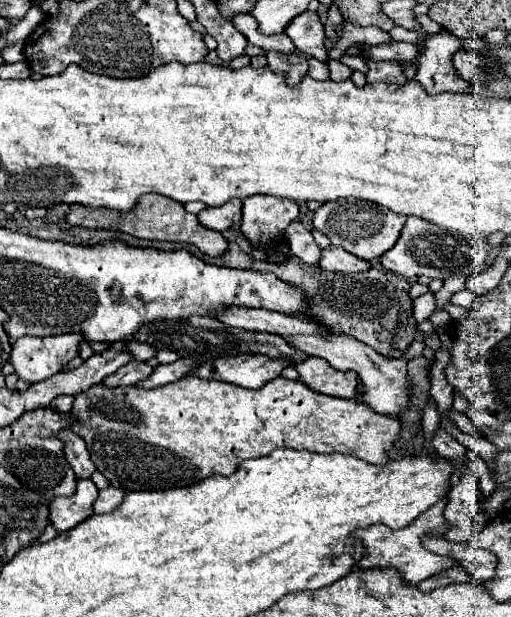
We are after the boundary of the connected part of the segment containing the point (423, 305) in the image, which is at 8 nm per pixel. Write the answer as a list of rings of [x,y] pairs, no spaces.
[[[426,292],[426,294],[422,294],[414,300],[414,318],[418,322],[432,316],[434,310],[436,310],[436,304],[434,304],[434,294],[432,292]]]

